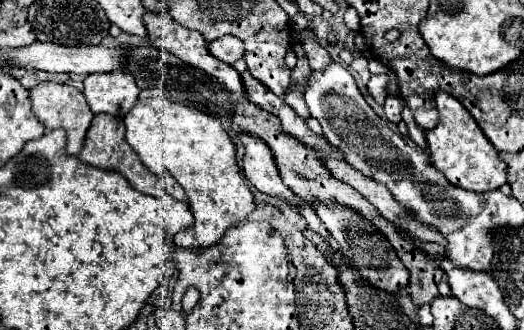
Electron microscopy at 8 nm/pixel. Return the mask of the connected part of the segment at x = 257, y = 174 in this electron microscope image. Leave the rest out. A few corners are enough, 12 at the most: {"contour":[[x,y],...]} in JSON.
{"contour":[[239,131],[247,153],[243,171],[251,185],[267,195],[303,201],[283,185],[267,143]]}

